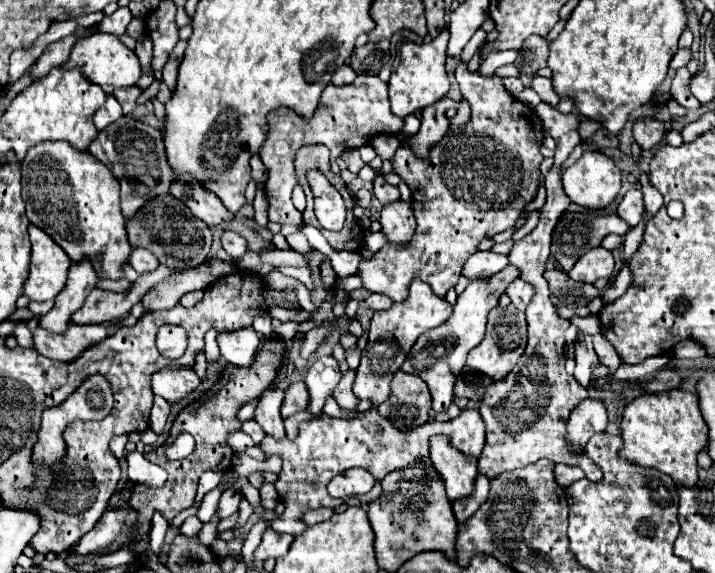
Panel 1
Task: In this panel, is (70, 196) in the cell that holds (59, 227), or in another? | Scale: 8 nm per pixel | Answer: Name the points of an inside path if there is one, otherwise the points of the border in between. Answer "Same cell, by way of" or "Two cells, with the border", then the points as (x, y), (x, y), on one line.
Same cell, by way of (65, 212)

